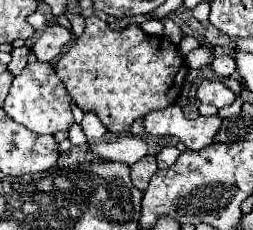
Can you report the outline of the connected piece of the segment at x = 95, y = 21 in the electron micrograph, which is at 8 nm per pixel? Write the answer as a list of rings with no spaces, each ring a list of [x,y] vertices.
[[[89,16],[85,20],[85,32],[65,48],[55,64],[55,72],[83,112],[97,112],[107,130],[123,134],[129,132],[139,116],[163,110],[177,102],[189,66],[179,54],[177,44],[167,36],[147,36],[139,24],[113,30],[105,20]]]

